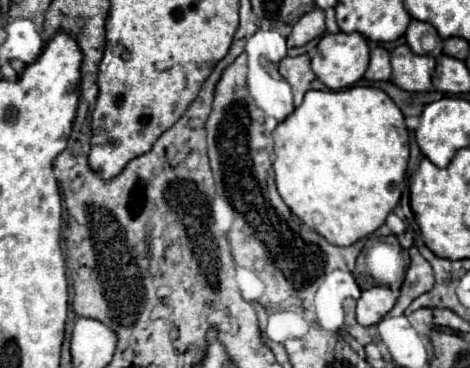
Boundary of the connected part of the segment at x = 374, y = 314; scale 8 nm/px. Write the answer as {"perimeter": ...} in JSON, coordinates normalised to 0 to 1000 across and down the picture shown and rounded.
{"perimeter":[[[791,777],[787,788],[774,788],[762,815],[757,870],[770,886],[804,880],[834,842],[849,804],[849,788],[834,788],[826,777]]]}

